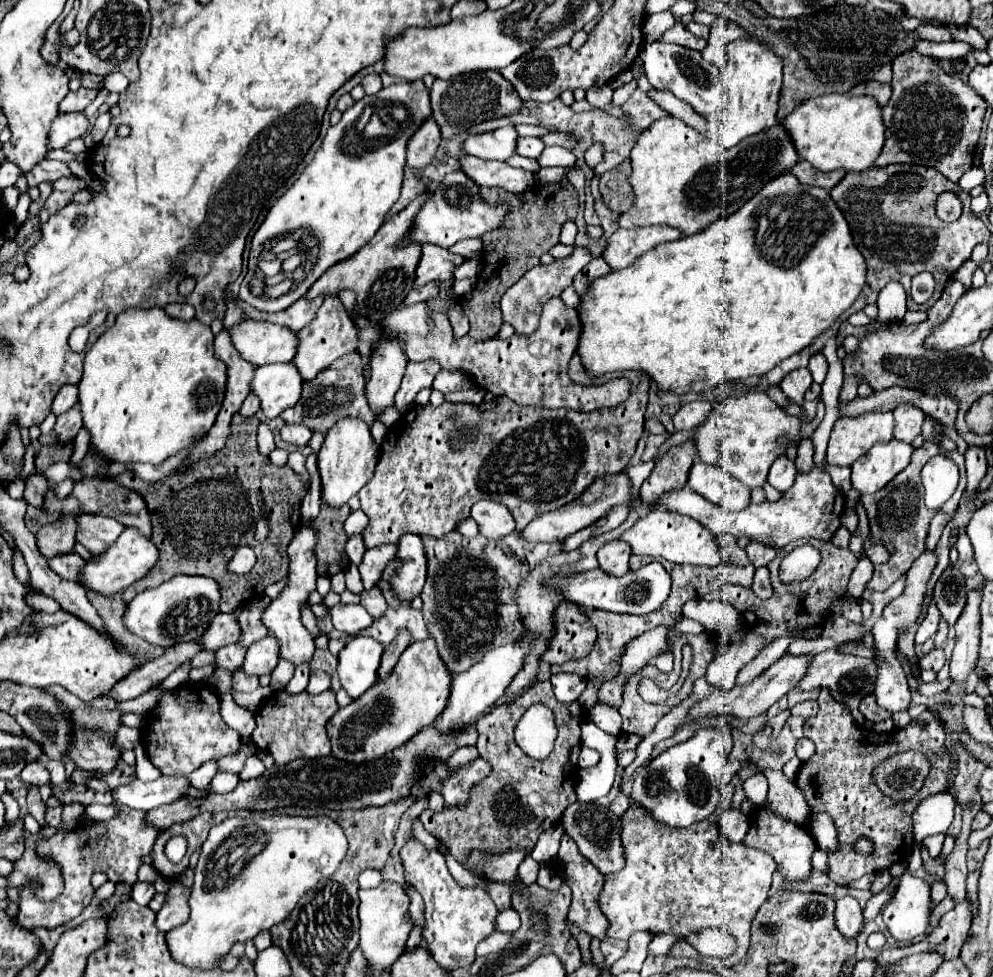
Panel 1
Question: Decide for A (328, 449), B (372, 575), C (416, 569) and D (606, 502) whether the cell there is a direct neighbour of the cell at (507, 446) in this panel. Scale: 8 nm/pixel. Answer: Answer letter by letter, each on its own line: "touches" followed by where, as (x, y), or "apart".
A: touches (373, 472)
B: touches (382, 544)
C: touches (408, 533)
D: touches (576, 497)

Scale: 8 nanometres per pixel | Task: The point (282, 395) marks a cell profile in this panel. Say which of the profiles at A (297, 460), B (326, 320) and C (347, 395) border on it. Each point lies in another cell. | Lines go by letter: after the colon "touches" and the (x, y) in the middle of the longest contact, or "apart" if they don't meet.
A: apart
B: touches (298, 370)
C: touches (295, 402)

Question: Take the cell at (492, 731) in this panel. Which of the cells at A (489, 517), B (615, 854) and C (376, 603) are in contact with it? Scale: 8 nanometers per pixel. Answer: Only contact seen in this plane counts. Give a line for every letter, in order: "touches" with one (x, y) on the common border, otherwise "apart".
A: apart
B: touches (564, 810)
C: apart

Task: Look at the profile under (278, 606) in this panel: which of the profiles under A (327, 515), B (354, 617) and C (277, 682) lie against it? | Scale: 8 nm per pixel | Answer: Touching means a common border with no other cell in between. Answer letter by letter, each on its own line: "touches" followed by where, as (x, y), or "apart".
A: touches (315, 546)
B: apart
C: touches (288, 661)

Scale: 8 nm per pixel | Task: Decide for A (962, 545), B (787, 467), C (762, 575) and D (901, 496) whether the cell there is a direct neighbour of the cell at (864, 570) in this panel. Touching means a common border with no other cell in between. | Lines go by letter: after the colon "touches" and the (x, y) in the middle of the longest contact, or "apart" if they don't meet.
A: apart
B: apart
C: apart
D: touches (870, 577)

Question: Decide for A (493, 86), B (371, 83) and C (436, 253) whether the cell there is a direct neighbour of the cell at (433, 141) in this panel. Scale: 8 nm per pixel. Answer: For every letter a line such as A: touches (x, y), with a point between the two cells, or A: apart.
A: touches (438, 126)
B: apart
C: apart

